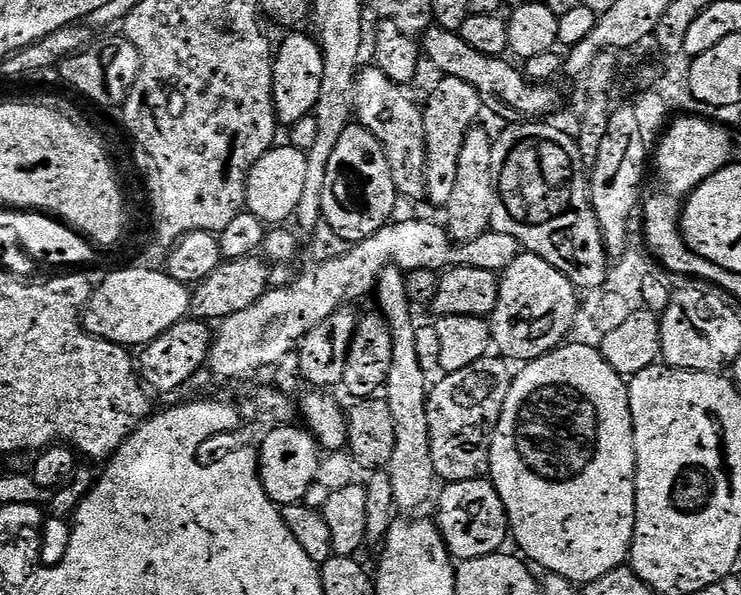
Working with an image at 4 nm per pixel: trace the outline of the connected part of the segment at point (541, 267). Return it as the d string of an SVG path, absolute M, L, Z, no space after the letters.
M521 251L520 256L514 258L514 262L510 262L510 266L506 266L504 272L499 273L499 277L498 302L490 317L495 351L509 362L515 362L515 360L527 362L561 347L569 339L568 331L575 326L576 315L580 312L580 300L576 297L578 289L570 282L570 278L566 278L566 274L550 266L546 258L525 251Z

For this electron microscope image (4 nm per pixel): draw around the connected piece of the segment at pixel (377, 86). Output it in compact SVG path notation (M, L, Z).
M369 66L357 75L354 93L354 116L358 123L372 131L389 158L394 186L404 200L421 200L426 196L428 151L424 133L424 114L419 103L407 96L405 89L394 83L382 69Z

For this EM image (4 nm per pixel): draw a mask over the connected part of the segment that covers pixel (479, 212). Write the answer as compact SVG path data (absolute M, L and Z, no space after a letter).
M483 126L471 128L466 134L462 154L458 158L458 179L454 181L454 194L450 194L450 202L446 205L446 227L453 241L473 240L492 227L496 197L496 179L492 173L493 143L493 133L488 133Z

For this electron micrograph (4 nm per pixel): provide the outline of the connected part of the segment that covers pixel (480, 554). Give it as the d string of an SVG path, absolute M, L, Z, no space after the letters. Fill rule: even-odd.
M481 478L453 484L445 483L443 487L439 489L438 499L435 501L437 504L434 520L453 561L486 558L490 554L501 551L505 547L504 543L509 543L508 515L491 479Z

